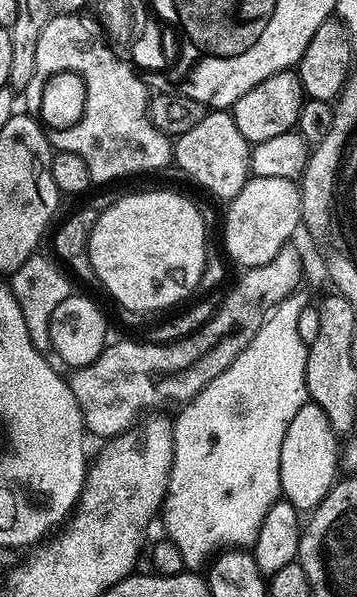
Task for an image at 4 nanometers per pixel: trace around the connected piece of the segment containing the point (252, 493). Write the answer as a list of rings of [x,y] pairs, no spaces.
[[[281,302],[272,308],[253,342],[249,342],[234,362],[213,378],[213,382],[180,407],[183,409],[179,417],[174,417],[175,460],[171,464],[161,520],[163,516],[166,539],[181,550],[187,566],[206,565],[224,550],[243,550],[254,545],[261,522],[265,522],[265,514],[269,514],[276,500],[280,499],[281,442],[285,442],[285,430],[289,430],[293,414],[297,414],[300,406],[309,400],[305,378],[309,345],[301,340],[297,330],[297,318],[306,306]]]

